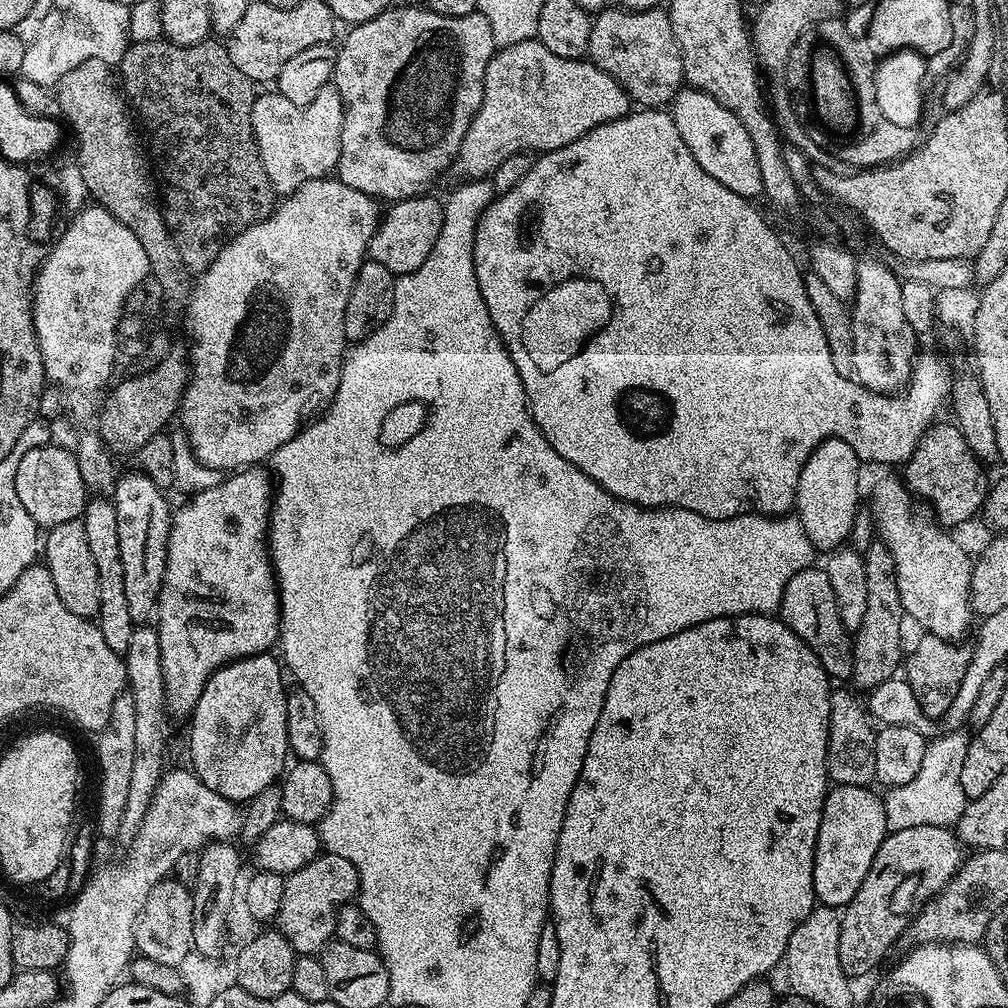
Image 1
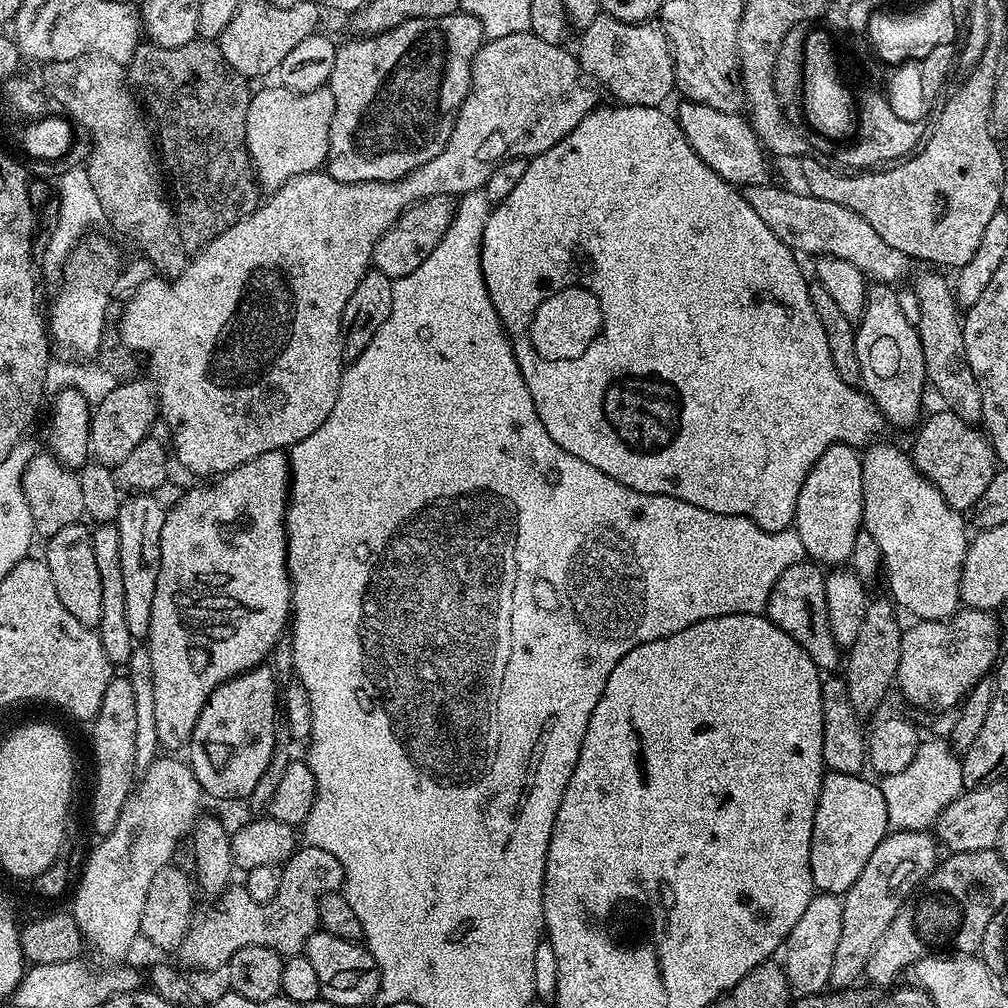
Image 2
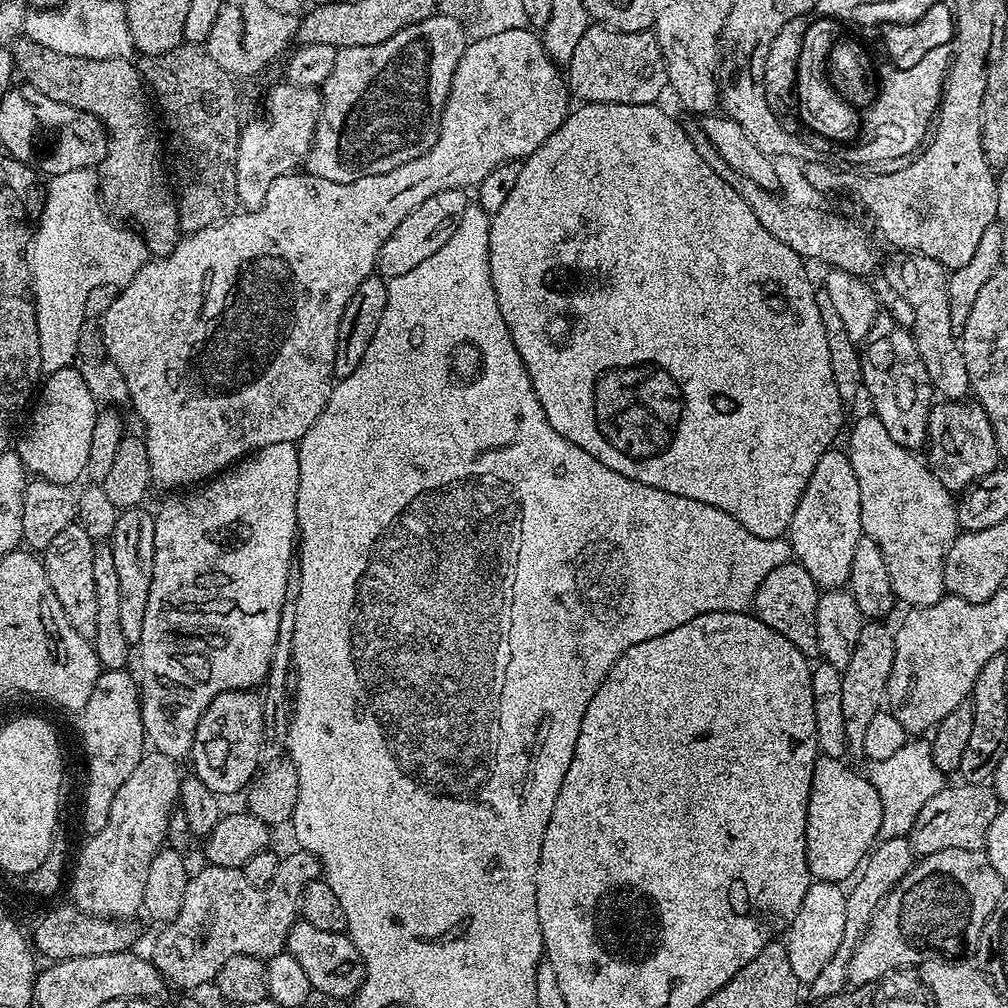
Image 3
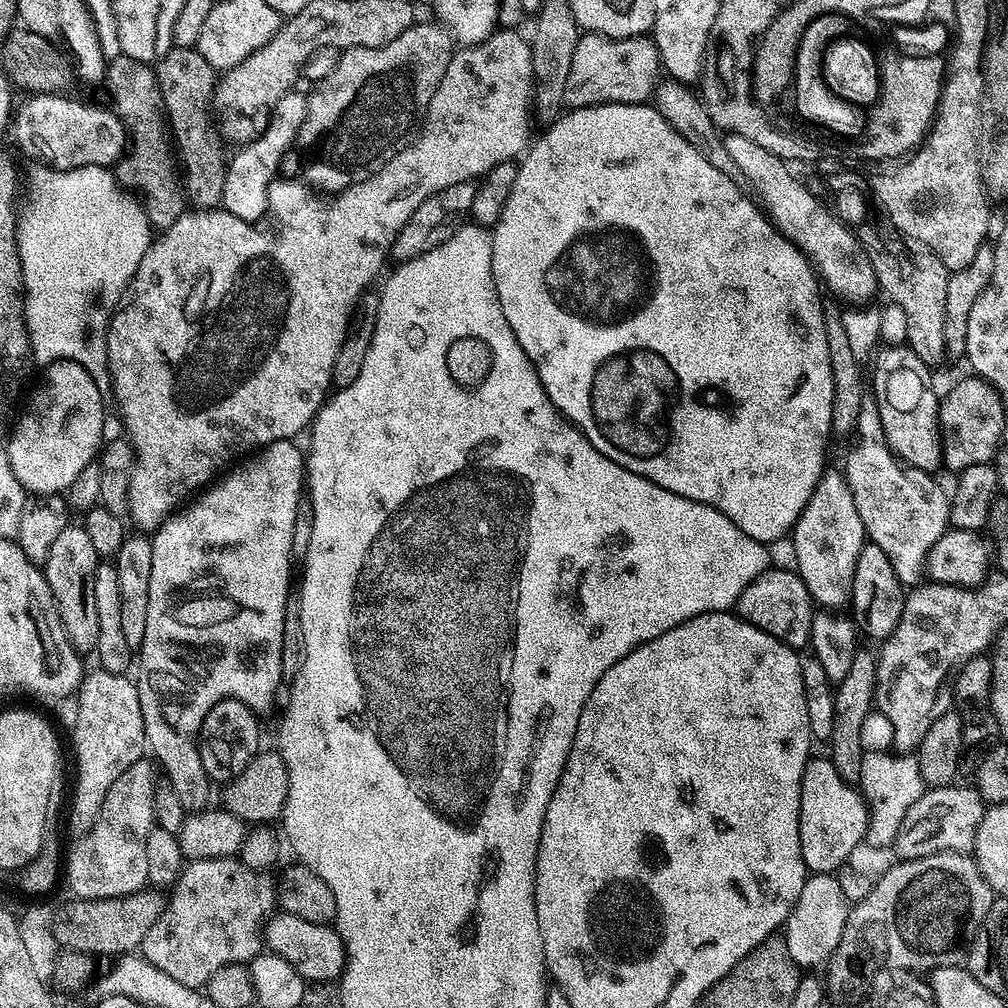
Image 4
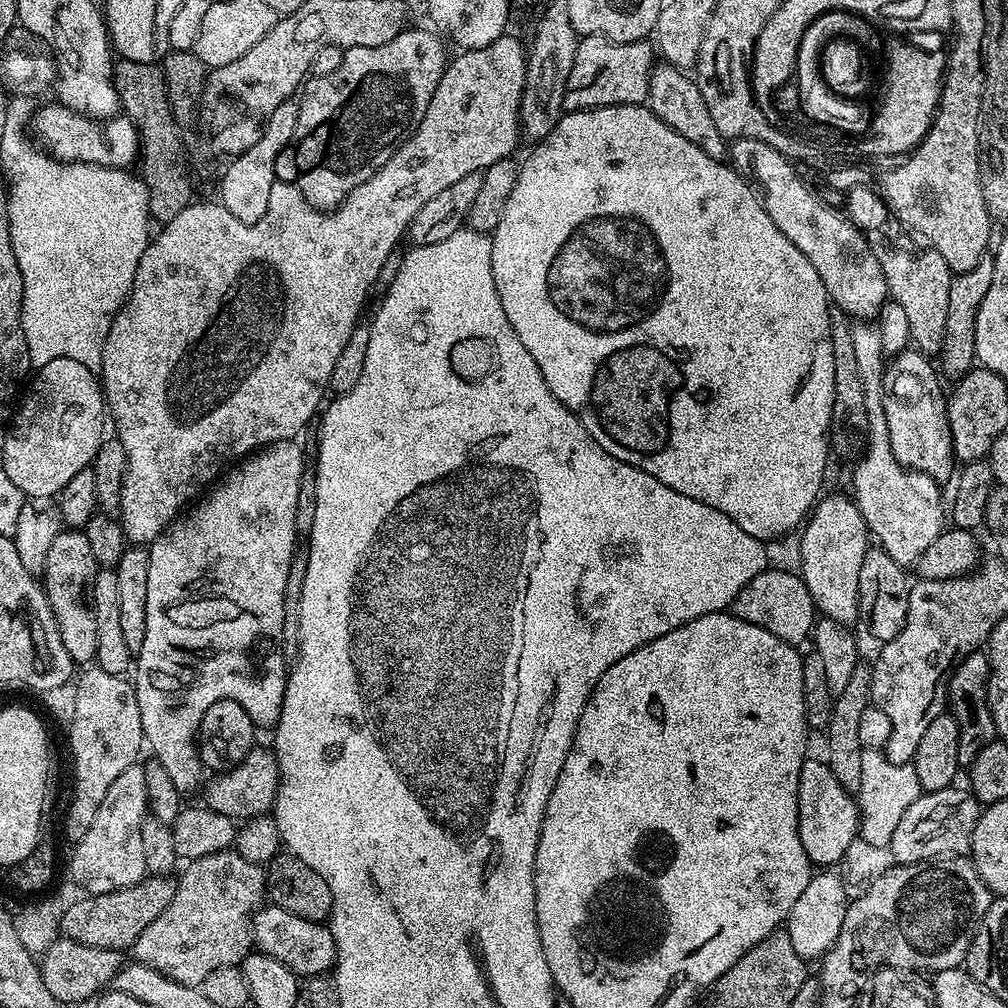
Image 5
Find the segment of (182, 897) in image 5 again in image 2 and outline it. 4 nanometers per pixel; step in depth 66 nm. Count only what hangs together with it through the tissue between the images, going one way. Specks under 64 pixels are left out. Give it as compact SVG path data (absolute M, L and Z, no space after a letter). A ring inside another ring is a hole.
M300 846L288 857L283 869L282 886L278 886L278 894L269 904L254 902L242 886L229 886L201 916L199 913L193 919L182 952L194 967L223 969L228 959L246 946L273 948L285 958L303 953L306 942L320 928L321 896L343 889L342 862L330 850Z

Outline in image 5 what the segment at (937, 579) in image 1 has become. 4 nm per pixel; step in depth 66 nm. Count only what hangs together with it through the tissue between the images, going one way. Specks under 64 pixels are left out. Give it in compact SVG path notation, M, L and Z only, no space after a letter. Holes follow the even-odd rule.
M862 388L866 414L864 423L868 430L867 446L862 460L858 461L852 476L853 499L859 507L869 533L901 567L913 565L930 544L943 531L946 512L942 510L939 483L932 476L900 466L890 450L889 432L886 426L885 407L876 400L876 392Z

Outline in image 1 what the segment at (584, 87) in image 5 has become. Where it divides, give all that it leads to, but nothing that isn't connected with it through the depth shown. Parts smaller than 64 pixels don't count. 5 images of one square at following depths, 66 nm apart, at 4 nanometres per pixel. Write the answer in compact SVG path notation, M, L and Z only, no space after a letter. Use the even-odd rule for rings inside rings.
M619 6L605 7L604 11L595 13L590 30L590 46L587 59L597 64L610 78L614 78L626 90L629 101L638 103L648 110L656 110L661 106L671 105L672 99L680 92L685 83L682 54L672 29L672 23L663 7L647 8L641 12L633 12Z

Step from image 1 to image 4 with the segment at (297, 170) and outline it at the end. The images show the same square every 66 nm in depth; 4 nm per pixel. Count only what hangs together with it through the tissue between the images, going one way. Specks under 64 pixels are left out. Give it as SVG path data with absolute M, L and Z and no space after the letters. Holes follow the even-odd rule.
M300 90L287 92L272 108L272 116L268 119L266 130L258 134L258 138L248 141L239 149L237 156L228 161L226 186L222 201L223 211L234 214L234 218L242 218L251 224L263 220L268 214L268 191L272 181L277 179L280 163L284 155L297 143L302 126L308 114L307 95Z

